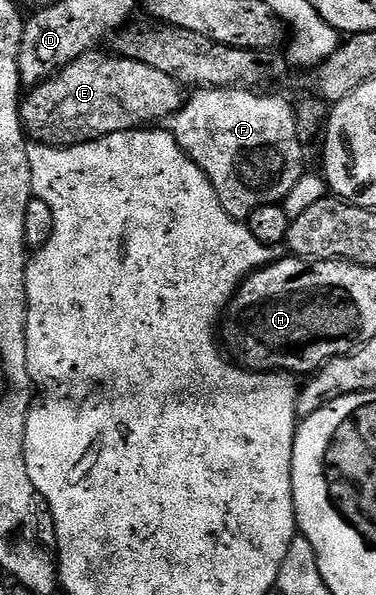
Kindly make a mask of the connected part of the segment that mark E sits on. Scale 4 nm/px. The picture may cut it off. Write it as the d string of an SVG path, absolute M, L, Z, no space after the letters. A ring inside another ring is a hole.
M100 53L84 54L27 91L20 104L20 121L33 143L81 146L114 132L163 123L163 118L171 119L180 111L186 98L180 95L182 86L170 76L138 60Z

